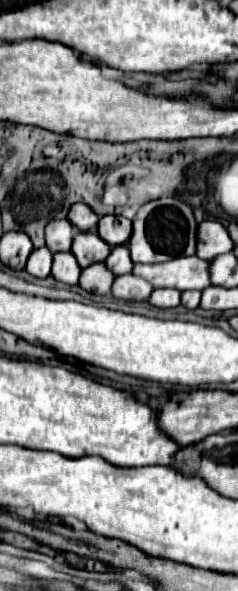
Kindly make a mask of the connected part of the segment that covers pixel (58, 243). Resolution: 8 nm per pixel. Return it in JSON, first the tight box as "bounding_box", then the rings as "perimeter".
{"bounding_box":[45,219,75,253],"perimeter":[[[67,219],[65,221],[51,221],[45,229],[45,241],[47,241],[47,247],[51,249],[51,253],[71,251],[73,235],[75,235],[75,229]]]}

